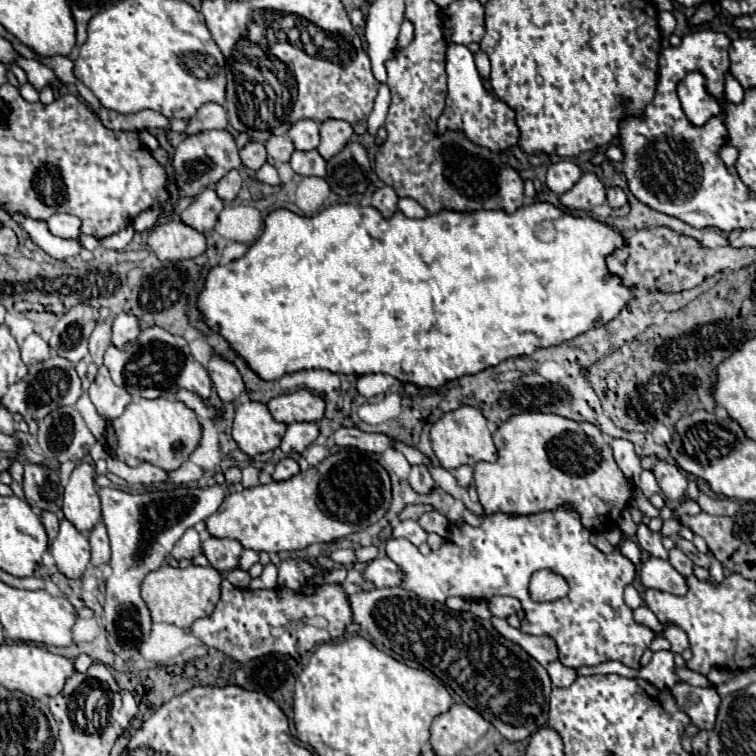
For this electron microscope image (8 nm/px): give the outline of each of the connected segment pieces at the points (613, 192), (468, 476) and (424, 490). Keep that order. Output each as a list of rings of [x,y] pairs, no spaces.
[[[611,187],[611,189],[607,189],[607,203],[609,203],[613,209],[623,207],[623,205],[627,203],[627,197],[625,197],[623,189],[619,189],[619,187]]]
[[[463,465],[463,467],[455,469],[453,475],[455,475],[455,479],[457,479],[457,483],[459,483],[461,489],[469,489],[469,487],[471,487],[471,481],[473,481],[473,469],[471,469],[469,465]]]
[[[413,465],[411,467],[411,475],[409,475],[409,485],[413,487],[413,491],[417,491],[421,495],[427,495],[429,491],[433,491],[435,481],[429,475],[429,471],[427,471],[425,465]]]

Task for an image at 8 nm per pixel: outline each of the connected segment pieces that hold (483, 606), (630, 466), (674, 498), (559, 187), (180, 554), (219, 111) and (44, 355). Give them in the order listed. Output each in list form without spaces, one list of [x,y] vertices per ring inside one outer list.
[[[472,600],[470,611],[481,619],[489,620],[492,617],[486,600]]]
[[[615,439],[611,443],[613,447],[613,457],[615,457],[615,463],[619,465],[619,469],[623,471],[625,479],[633,485],[639,483],[639,475],[641,475],[641,463],[639,463],[639,457],[633,449],[633,443],[625,441],[625,439]]]
[[[659,461],[651,471],[657,477],[657,483],[661,487],[665,501],[671,501],[671,503],[683,501],[685,489],[687,489],[687,477],[679,471],[677,465]]]
[[[559,161],[555,165],[549,167],[547,171],[547,187],[557,193],[557,195],[563,195],[565,191],[569,191],[577,181],[581,179],[581,171],[577,169],[575,163],[571,161]]]
[[[189,529],[183,533],[183,537],[175,543],[171,555],[177,559],[177,561],[183,561],[183,559],[193,559],[197,555],[201,555],[201,543],[199,543],[199,535],[195,529]]]
[[[205,103],[205,107],[201,107],[201,111],[197,111],[197,115],[189,121],[185,135],[197,135],[211,129],[227,129],[227,125],[225,109],[217,103]]]
[[[31,333],[19,347],[21,347],[21,359],[27,367],[31,367],[35,363],[41,363],[41,361],[51,357],[49,345],[37,333]]]

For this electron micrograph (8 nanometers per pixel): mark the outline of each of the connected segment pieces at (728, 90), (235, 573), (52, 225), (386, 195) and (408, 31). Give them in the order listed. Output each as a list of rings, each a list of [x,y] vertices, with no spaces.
[[[727,75],[727,79],[725,79],[725,97],[727,97],[731,103],[739,105],[739,103],[743,103],[743,95],[745,95],[745,91],[743,91],[743,87],[737,83],[737,79],[733,79],[731,75]]]
[[[235,568],[226,574],[226,579],[235,587],[247,588],[251,581],[251,576],[248,572]]]
[[[57,213],[47,219],[47,225],[49,225],[49,231],[57,237],[73,239],[73,241],[79,241],[81,237],[81,219],[77,219],[75,215]]]
[[[383,187],[383,189],[377,189],[377,191],[373,193],[371,205],[373,205],[385,219],[389,219],[389,217],[393,217],[393,215],[397,213],[397,201],[399,201],[397,193],[395,193],[391,187]]]
[[[403,21],[403,25],[401,25],[401,33],[399,33],[399,49],[409,45],[409,41],[413,39],[413,29],[415,29],[415,27],[413,27],[411,21]]]

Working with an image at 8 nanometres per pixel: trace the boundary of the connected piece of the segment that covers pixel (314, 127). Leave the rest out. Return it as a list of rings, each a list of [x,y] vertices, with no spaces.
[[[301,119],[289,129],[289,137],[293,139],[293,145],[299,151],[317,149],[319,147],[319,123],[313,123],[311,119]]]

